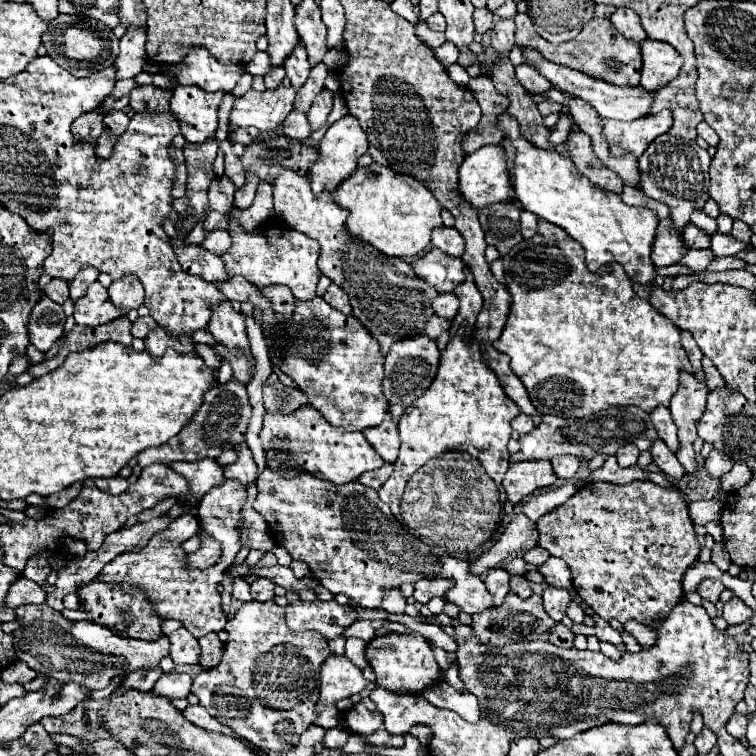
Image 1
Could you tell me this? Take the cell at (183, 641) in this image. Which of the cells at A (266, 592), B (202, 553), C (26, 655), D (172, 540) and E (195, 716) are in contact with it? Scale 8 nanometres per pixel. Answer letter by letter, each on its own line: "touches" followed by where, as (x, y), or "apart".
A: apart
B: apart
C: touches (169, 644)
D: touches (190, 632)
E: apart

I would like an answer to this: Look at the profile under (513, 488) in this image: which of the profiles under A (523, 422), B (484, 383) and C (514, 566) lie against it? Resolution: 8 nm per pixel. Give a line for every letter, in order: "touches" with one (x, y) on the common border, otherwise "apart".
A: apart
B: touches (504, 474)
C: apart

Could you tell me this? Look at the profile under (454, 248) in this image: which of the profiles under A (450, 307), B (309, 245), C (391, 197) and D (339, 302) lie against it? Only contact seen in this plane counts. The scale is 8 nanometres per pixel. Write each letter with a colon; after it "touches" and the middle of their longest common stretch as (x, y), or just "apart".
A: apart
B: apart
C: touches (433, 230)
D: apart

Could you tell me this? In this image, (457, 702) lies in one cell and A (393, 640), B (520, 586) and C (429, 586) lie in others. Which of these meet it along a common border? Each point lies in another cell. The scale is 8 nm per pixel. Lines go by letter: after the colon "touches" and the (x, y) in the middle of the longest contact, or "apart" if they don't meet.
A: touches (429, 686)
B: apart
C: apart

